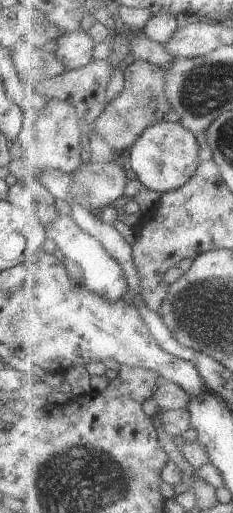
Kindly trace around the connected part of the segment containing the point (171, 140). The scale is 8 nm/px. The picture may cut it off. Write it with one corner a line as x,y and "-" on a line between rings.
162,121
148,128
131,149
130,167
137,173
143,186
164,193
178,190
192,181
203,163
200,154
202,146
196,135
182,121

